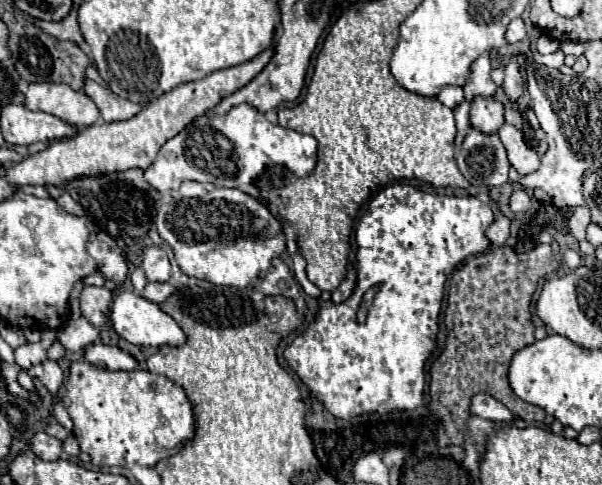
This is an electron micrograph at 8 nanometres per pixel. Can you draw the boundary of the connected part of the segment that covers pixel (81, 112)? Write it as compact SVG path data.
M65 83L29 85L25 93L25 107L55 115L77 129L93 125L99 117L97 105L83 91L73 91Z

